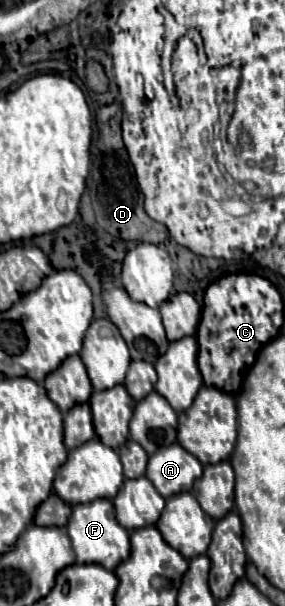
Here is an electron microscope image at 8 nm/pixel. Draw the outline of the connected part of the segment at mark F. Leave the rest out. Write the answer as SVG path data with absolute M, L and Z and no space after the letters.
M97 499L93 503L73 507L73 515L67 523L67 531L73 543L73 551L77 555L77 563L97 563L113 571L121 561L129 559L131 555L129 531L117 523L115 507L109 499Z

